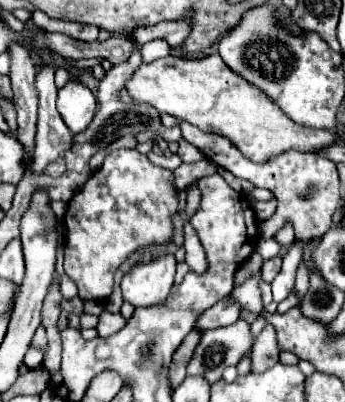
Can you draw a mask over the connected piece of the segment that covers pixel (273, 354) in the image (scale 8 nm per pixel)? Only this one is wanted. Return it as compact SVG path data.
M268 323L262 333L256 337L252 353L250 353L250 361L252 361L252 373L264 373L266 369L274 367L274 363L278 363L278 341L276 341L276 331L274 327Z

